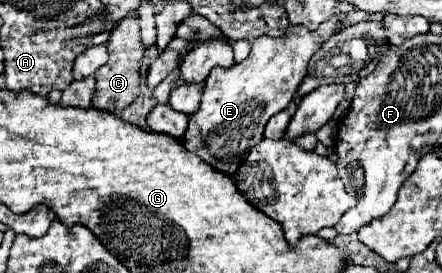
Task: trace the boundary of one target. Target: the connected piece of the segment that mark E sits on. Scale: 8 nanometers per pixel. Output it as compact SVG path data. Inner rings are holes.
M333 16L333 20L321 24L317 32L289 26L289 32L281 38L261 36L261 40L253 42L247 60L233 68L215 68L205 80L199 110L189 116L189 128L181 138L183 146L219 172L231 176L245 162L245 156L263 140L269 118L293 102L299 84L307 76L311 56L335 34L339 20L341 16Z

